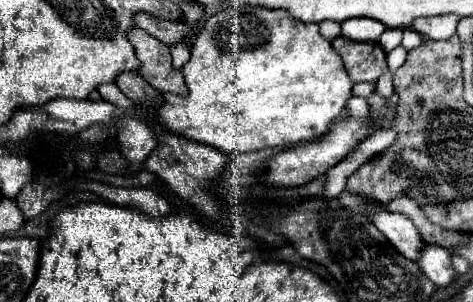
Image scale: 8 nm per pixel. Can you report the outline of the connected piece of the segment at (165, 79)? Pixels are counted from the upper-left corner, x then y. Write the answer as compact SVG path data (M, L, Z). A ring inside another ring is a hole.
M140 28L130 30L128 40L136 48L136 56L142 62L140 76L150 82L152 88L168 94L188 94L182 72L172 68L168 46L164 46L158 38L152 38L146 30Z

